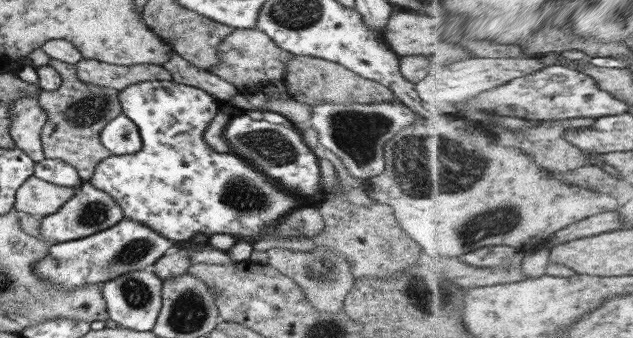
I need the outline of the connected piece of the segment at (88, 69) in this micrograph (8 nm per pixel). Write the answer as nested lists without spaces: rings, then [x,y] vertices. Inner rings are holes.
[[[81,59],[75,64],[77,79],[89,85],[109,87],[115,91],[142,81],[169,81],[171,73],[162,66],[139,64],[118,66],[95,60]]]

